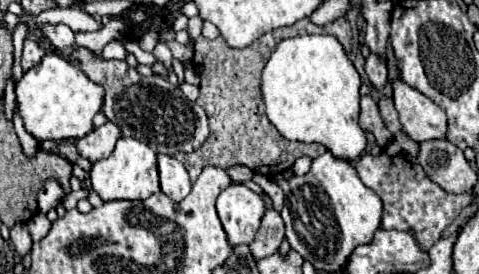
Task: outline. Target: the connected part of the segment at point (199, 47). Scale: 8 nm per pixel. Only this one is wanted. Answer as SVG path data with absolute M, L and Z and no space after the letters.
M303 18L291 26L283 26L283 28L263 34L259 40L255 40L247 48L231 48L231 46L227 46L227 42L221 36L215 40L207 40L203 36L199 36L195 40L193 70L201 78L201 84L199 84L201 94L197 98L197 104L201 104L207 112L211 136L203 142L203 146L197 152L193 152L193 154L179 152L177 154L177 160L185 164L189 176L191 176L191 182L197 180L201 168L205 168L205 166L229 168L235 164L243 164L243 166L251 168L253 172L273 178L273 176L289 170L297 158L301 158L301 156L315 158L327 150L323 144L291 142L291 140L283 138L265 116L265 104L263 104L261 90L259 90L263 64L267 64L267 56L271 54L271 48L275 48L275 44L279 40L285 40L291 36L301 36L301 34L311 34L311 32L333 34L343 44L343 48L347 52L351 52L351 26L345 18L337 18L325 26L315 26L309 18Z

